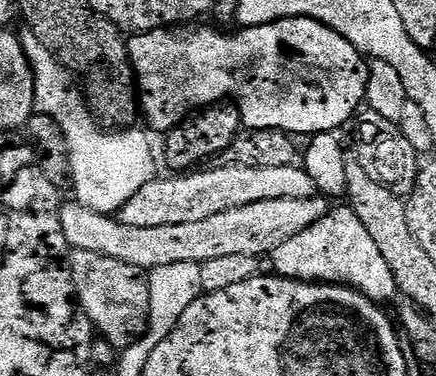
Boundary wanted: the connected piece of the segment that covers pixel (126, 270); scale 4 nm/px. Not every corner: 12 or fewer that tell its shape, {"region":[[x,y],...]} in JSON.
{"region":[[71,249],[81,313],[115,348],[149,308],[135,266]]}

